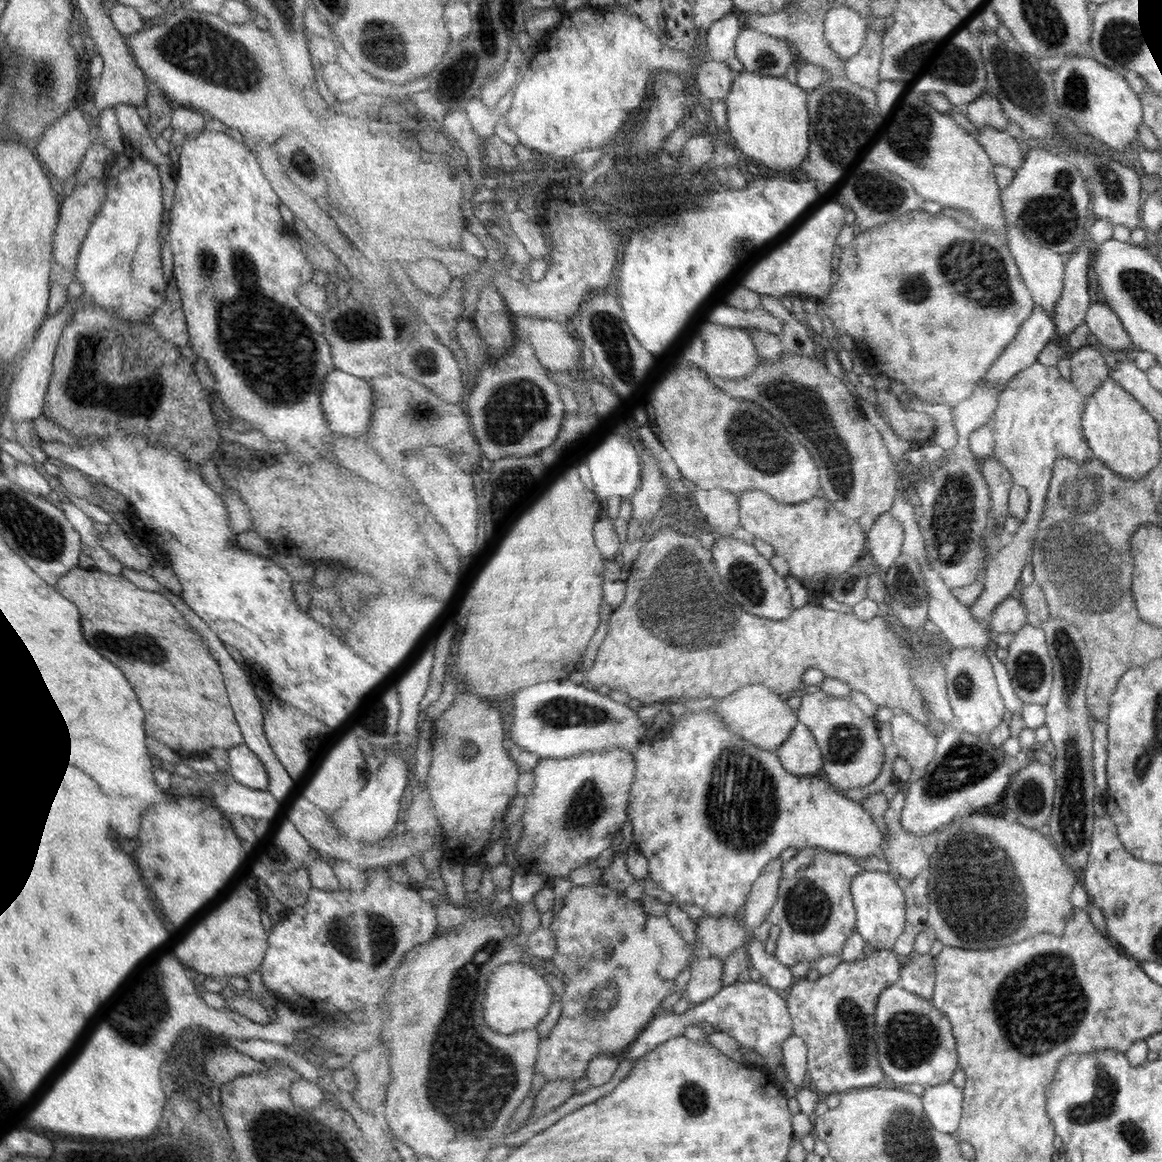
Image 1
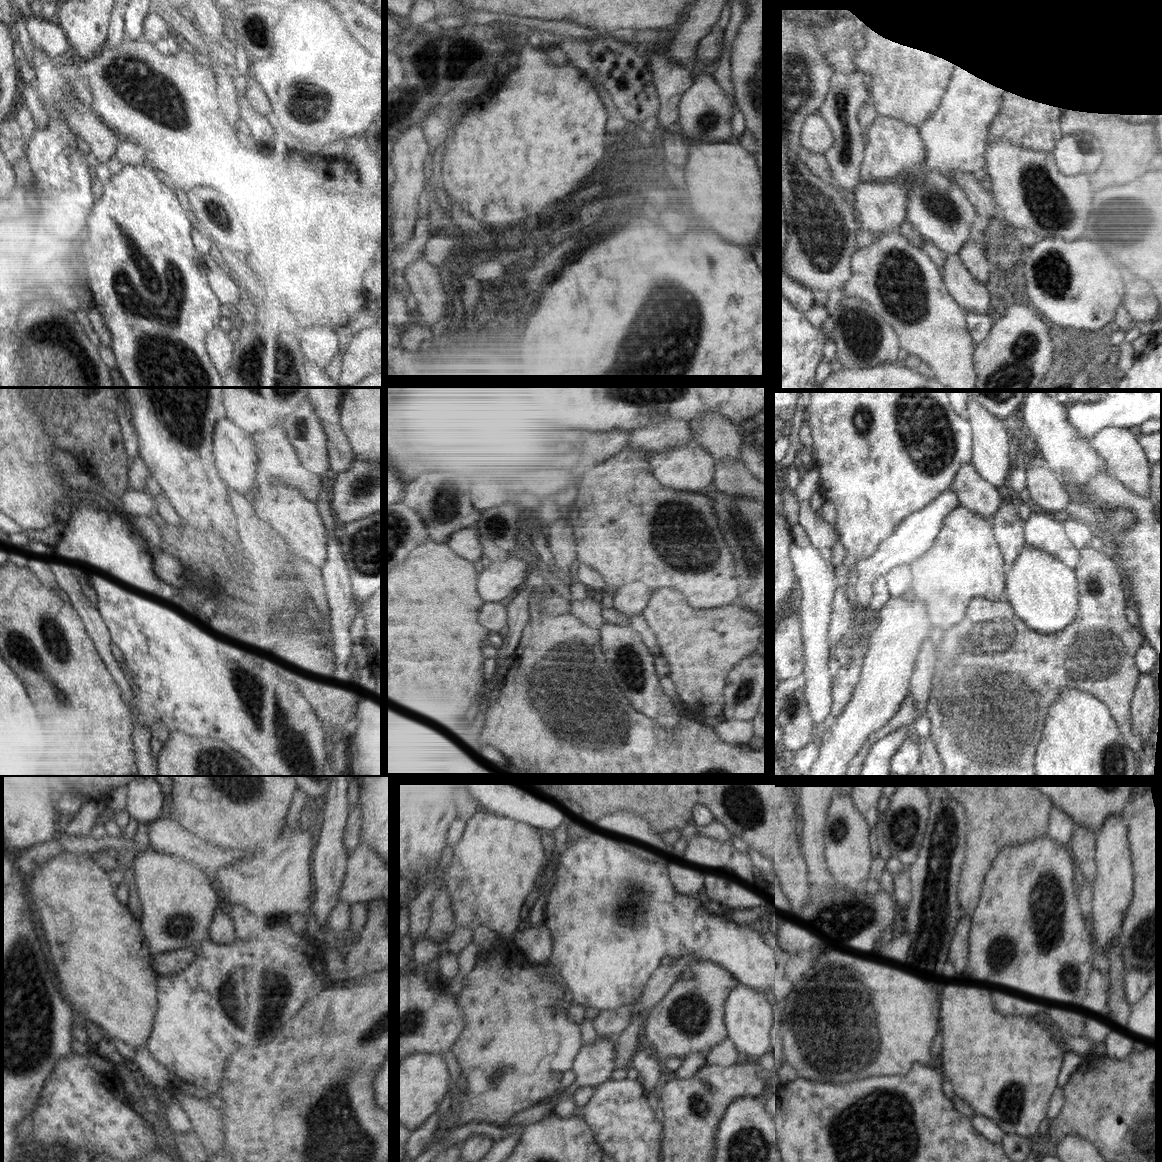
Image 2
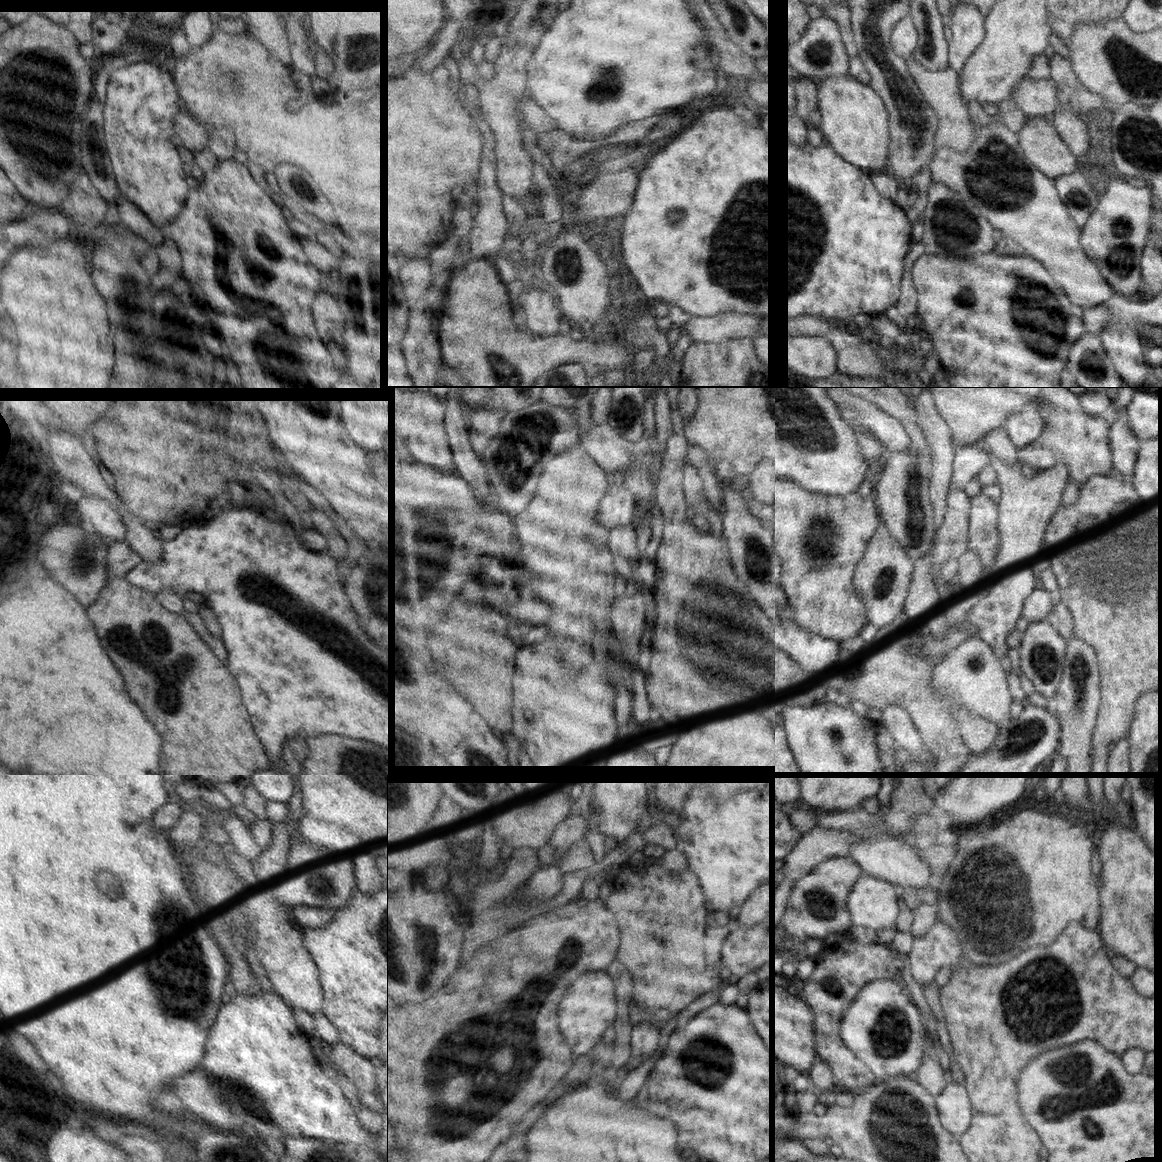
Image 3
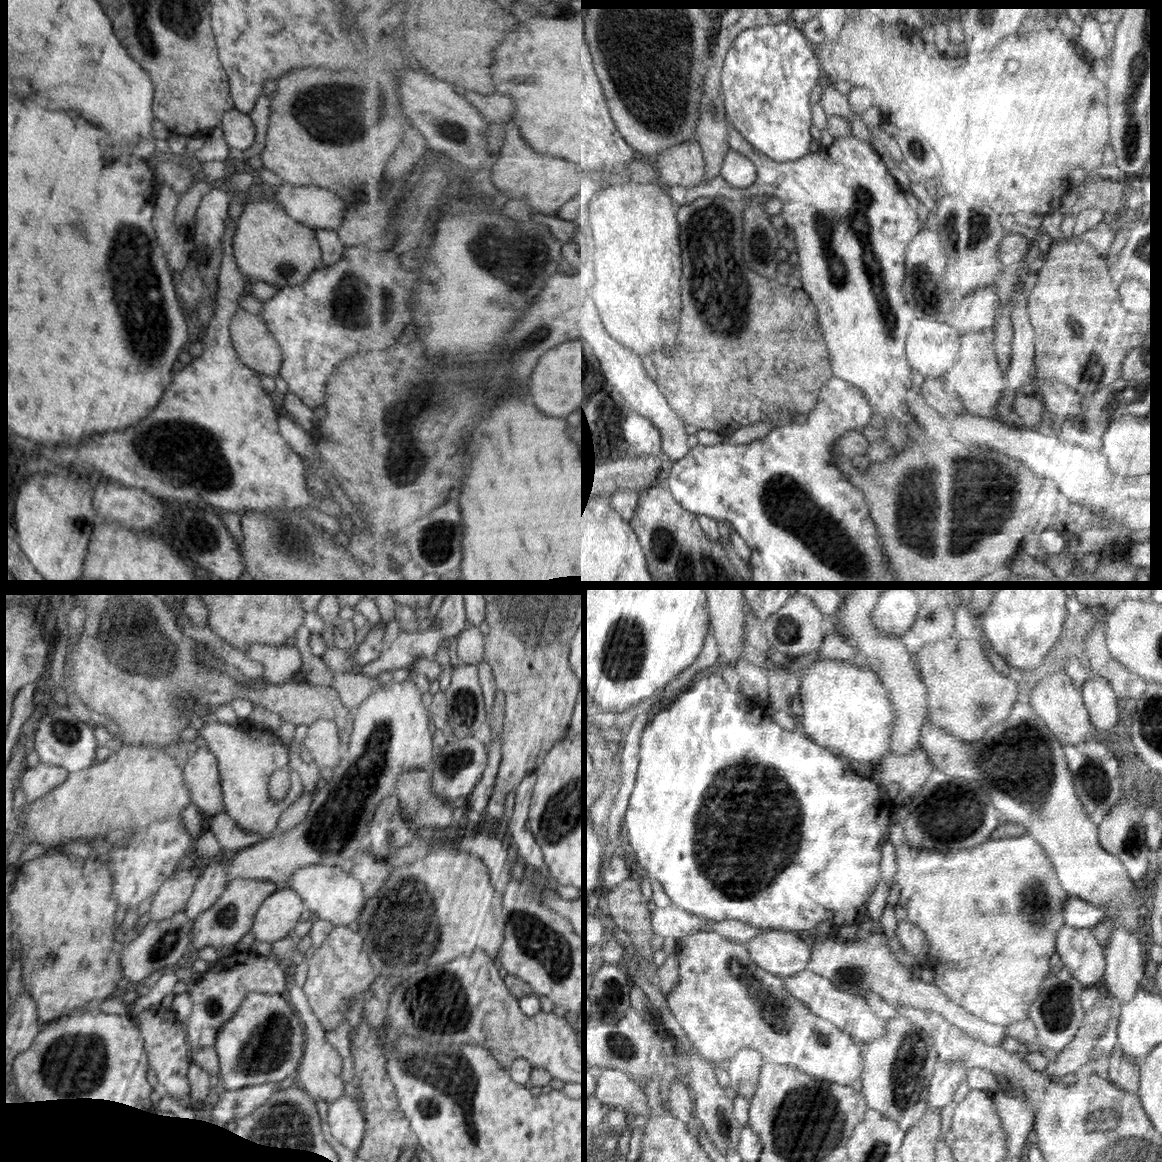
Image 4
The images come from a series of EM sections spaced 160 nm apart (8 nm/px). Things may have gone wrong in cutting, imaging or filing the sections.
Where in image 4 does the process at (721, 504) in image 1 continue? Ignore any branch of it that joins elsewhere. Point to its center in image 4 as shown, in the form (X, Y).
(746, 1066)

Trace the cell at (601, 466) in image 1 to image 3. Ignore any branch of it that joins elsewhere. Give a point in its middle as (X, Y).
(618, 507)

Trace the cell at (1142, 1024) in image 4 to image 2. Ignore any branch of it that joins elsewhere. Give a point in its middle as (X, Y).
(1043, 533)

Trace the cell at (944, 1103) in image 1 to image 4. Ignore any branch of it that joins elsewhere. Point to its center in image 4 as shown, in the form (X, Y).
(347, 1123)

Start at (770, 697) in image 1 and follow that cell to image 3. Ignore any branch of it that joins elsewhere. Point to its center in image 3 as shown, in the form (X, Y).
(737, 741)

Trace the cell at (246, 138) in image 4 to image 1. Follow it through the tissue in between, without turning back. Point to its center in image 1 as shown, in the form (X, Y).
(247, 769)

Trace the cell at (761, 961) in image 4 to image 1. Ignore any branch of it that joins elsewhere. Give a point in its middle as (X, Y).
(722, 352)

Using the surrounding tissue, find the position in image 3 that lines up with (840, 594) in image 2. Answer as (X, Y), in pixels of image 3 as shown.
(951, 474)

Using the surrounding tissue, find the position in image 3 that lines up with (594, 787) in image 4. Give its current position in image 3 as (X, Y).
(591, 211)

